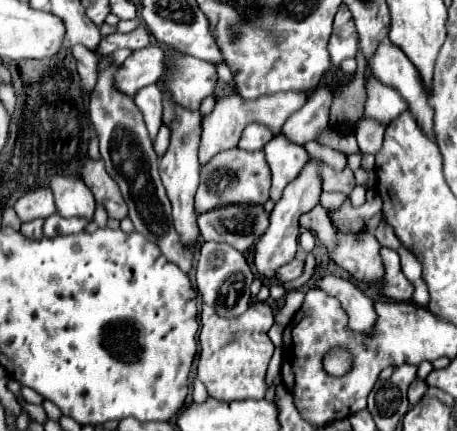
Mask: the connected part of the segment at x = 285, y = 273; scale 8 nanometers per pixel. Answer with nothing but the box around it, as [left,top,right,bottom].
[277,258,305,284]

